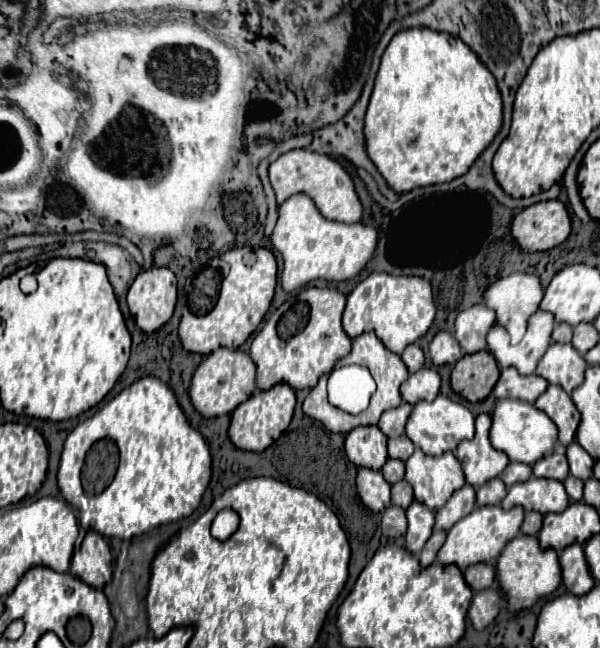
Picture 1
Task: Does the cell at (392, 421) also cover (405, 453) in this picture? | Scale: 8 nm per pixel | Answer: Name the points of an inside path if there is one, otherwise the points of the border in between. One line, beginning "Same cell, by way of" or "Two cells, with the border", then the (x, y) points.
Two cells, with the border (387, 439), (405, 435)

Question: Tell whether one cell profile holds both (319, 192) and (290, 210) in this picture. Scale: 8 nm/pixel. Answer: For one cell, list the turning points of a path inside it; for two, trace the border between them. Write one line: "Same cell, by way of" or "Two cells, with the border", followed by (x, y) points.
Two cells, with the border (279, 205), (294, 196), (294, 194), (302, 193), (314, 201), (320, 214), (328, 220), (346, 224), (355, 224), (362, 221)

